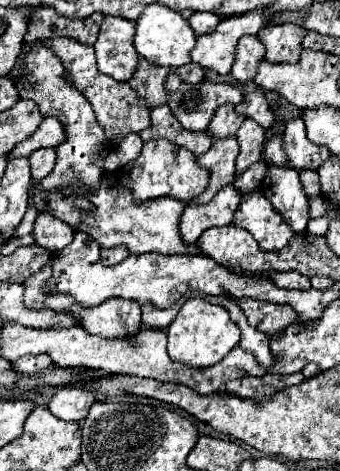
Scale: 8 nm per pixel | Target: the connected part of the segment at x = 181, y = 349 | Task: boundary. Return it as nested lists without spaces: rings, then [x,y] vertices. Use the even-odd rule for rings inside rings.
[[[188,298],[178,316],[168,326],[168,356],[186,366],[206,368],[218,364],[240,342],[240,330],[230,322],[226,308],[210,304],[202,298]]]

